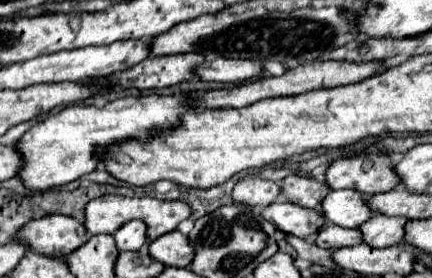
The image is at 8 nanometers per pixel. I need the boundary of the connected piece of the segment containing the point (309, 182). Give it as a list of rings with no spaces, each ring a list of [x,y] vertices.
[[[289,175],[281,181],[281,193],[285,191],[285,197],[289,203],[295,203],[299,207],[317,209],[325,195],[329,193],[329,187],[321,181],[315,181],[305,175]]]

